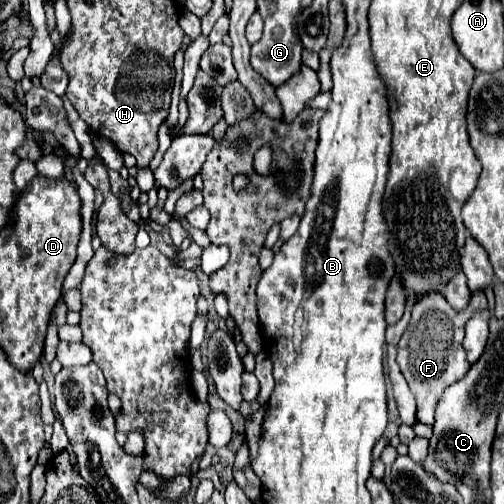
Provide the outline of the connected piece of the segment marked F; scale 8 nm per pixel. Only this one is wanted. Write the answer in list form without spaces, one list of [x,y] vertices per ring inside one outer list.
[[[430,291],[422,293],[418,301],[412,307],[412,319],[398,341],[398,357],[396,363],[400,365],[400,371],[404,373],[416,403],[418,403],[418,421],[420,423],[434,423],[434,411],[440,401],[440,395],[444,387],[450,383],[456,383],[464,373],[470,369],[470,363],[466,359],[466,353],[462,349],[462,339],[464,339],[464,325],[472,313],[486,309],[486,297],[484,291],[472,293],[472,299],[464,311],[454,311],[448,301],[442,297],[440,291]]]

